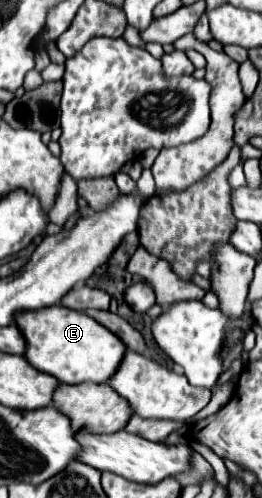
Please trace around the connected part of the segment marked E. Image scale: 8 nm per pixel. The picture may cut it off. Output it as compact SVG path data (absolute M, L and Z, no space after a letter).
M62 304L52 308L48 306L46 310L18 314L16 324L28 342L26 360L36 370L46 372L64 384L110 382L114 370L118 370L118 364L122 362L122 354L126 354L126 346L116 334L106 330L84 312L64 308Z

